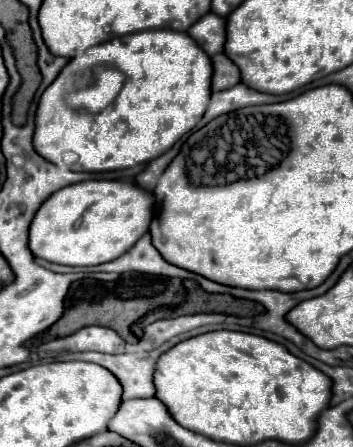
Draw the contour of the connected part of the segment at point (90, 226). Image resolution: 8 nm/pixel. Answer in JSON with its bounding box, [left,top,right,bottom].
[30,181,156,265]

